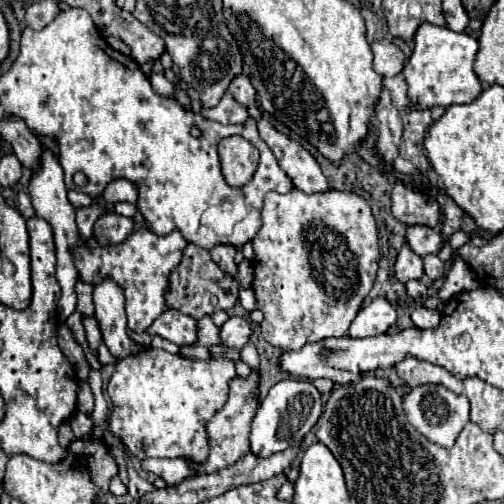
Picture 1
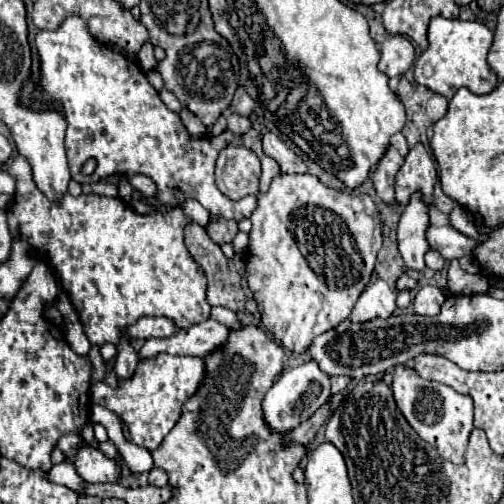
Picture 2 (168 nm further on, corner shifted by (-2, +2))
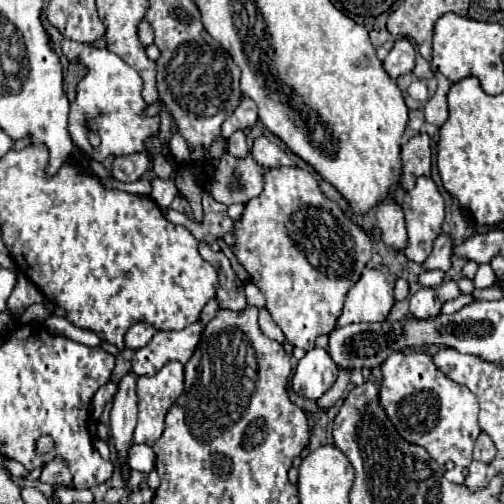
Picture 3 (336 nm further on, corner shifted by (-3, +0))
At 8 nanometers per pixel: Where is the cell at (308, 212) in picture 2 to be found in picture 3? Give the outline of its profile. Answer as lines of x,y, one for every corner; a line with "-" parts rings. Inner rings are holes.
276,167
276,169
268,169
268,171
264,173
264,191
262,191
258,197
250,199
250,203
244,205
242,217
240,217
238,221
234,221
232,235
236,237
236,243
232,245
232,251
234,251
236,259
238,259
238,263
250,273
252,283
254,283
254,285
262,291
262,295
266,297
266,309
270,311
270,315
272,315
272,319
278,323
278,327
282,329
282,333
284,333
284,337
286,337
286,343
290,343
290,345
294,345
294,347
300,347
300,349
304,349
304,351
308,351
308,349
314,347
314,341
316,341
318,335
330,333
330,331
334,329
336,319
338,319
340,313
342,313
346,293
348,293
350,287
360,279
360,275
362,275
362,271
366,269
366,263
368,263
368,259
370,259
370,255
372,255
370,235
366,235
358,225
354,225
354,223
340,211
340,207
338,207
334,201
330,201
328,197
324,197
324,193
320,191
318,181
314,179
314,175
308,173
306,169
300,169
300,167

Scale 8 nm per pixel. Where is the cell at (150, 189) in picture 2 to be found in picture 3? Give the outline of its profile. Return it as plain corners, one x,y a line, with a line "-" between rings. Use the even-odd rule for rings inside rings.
158,177
152,179
152,199
162,207
162,209
168,209
172,199
178,195
178,189
176,189
176,183
174,181
162,181

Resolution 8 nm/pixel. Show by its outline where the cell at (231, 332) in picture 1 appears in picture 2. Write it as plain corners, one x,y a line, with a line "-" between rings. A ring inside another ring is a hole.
209,319
189,329
181,329
169,339
147,339
147,343
141,347
139,357
155,357
157,353
205,357
205,353
213,353
213,349
225,345
225,341
229,339
229,331
231,329
227,325

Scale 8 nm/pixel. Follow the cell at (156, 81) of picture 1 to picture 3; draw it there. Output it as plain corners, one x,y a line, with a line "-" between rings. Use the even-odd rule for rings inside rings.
174,129
172,131
172,139
170,139
170,151
172,151
172,155
174,155
174,159
182,165
182,163
186,163
188,159
190,159
190,149
188,149
188,145
186,145
186,141
180,137
180,133

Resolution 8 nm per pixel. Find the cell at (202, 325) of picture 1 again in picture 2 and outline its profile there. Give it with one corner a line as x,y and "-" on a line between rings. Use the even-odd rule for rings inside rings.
21,155
15,157
13,163
9,163
9,173
17,177
15,201
7,211
9,229
13,231
13,235
15,231
23,233
29,239
35,253
47,255
49,265
53,267
61,285
67,289
71,297
71,303
79,315
79,321
91,345
117,343
119,333
123,329
147,315
169,317
183,329
189,329
189,325
197,325
211,317
211,305
205,301
207,279
183,243
185,225
189,225
189,221
197,221
199,225
209,223
209,213
197,201
189,199
183,201
183,205
173,207
171,211
153,215
139,215
123,199
101,195
71,197
67,193
61,205
57,205
37,191
31,179
31,167

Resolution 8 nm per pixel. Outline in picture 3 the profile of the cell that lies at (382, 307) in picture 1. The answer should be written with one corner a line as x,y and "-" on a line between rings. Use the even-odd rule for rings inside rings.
366,269
358,283
348,291
344,311
336,327
360,321
384,321
394,305
394,287
378,269

